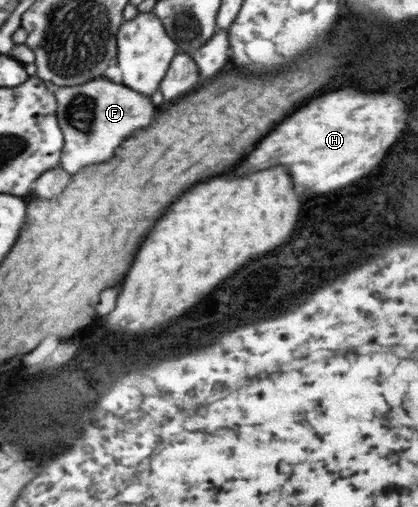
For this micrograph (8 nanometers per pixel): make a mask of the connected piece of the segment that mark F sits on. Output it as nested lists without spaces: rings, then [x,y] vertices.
[[[98,77],[82,85],[56,87],[56,118],[64,137],[59,165],[64,171],[74,175],[86,165],[108,161],[114,157],[114,151],[124,139],[128,139],[134,131],[150,125],[154,113],[152,101],[128,87],[106,77]]]

